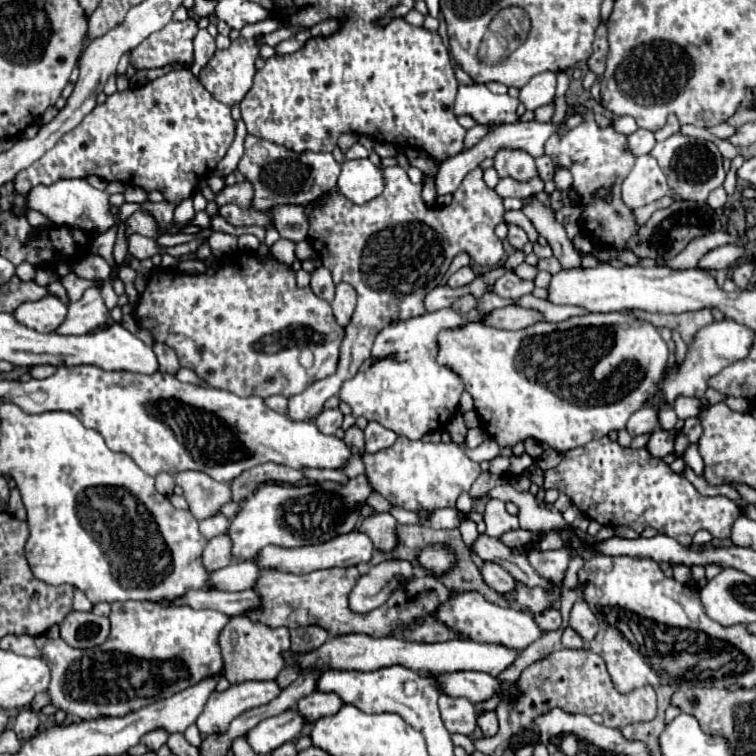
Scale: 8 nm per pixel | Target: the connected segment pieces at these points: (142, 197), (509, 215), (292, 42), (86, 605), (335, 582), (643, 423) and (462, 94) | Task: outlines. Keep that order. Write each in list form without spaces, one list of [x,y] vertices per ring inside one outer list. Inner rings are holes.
[[[128,187],[124,191],[124,201],[126,203],[144,203],[148,199],[148,193],[142,191],[140,187]]]
[[[506,211],[506,223],[514,223],[514,225],[522,227],[526,231],[526,235],[532,239],[532,243],[536,245],[538,231],[534,229],[534,225],[530,223],[530,219],[526,219],[526,215],[522,211]]]
[[[316,25],[316,27],[312,27],[312,29],[300,31],[298,35],[294,35],[294,37],[290,37],[290,39],[286,39],[286,41],[278,43],[278,45],[276,45],[276,51],[278,51],[280,55],[294,53],[294,51],[298,51],[298,49],[306,43],[306,39],[310,39],[310,37],[314,37],[314,35],[322,35],[324,31],[326,31],[326,29],[324,29],[324,25]]]
[[[74,589],[74,605],[72,605],[72,609],[76,609],[76,611],[92,611],[92,603],[88,601],[88,597],[78,589]]]
[[[356,567],[346,569],[322,569],[312,571],[304,575],[284,573],[276,569],[260,569],[260,579],[256,583],[256,591],[262,597],[262,605],[254,611],[248,611],[246,615],[252,621],[262,621],[270,627],[308,627],[308,625],[320,625],[330,635],[344,635],[344,633],[366,633],[374,637],[386,637],[386,635],[398,635],[400,639],[414,639],[418,643],[438,643],[446,639],[466,639],[464,635],[458,635],[458,631],[450,631],[450,627],[442,627],[438,619],[430,619],[438,605],[442,605],[446,599],[450,599],[452,591],[446,589],[436,577],[414,577],[406,583],[404,589],[398,589],[388,603],[382,607],[358,615],[350,611],[348,595],[360,577]]]
[[[646,405],[638,411],[634,411],[634,415],[630,415],[628,425],[626,425],[628,433],[632,437],[636,435],[646,435],[646,433],[654,433],[660,429],[660,421],[658,421],[658,411],[652,405]]]
[[[460,85],[454,105],[454,115],[470,115],[482,125],[502,125],[516,123],[518,99],[510,95],[494,95],[486,89],[486,85]]]

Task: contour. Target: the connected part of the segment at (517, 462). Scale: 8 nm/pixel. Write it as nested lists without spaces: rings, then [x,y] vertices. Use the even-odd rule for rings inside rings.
[[[524,453],[522,457],[510,457],[510,461],[512,461],[512,467],[510,467],[508,475],[522,475],[522,471],[530,467],[530,463],[532,463],[532,457]]]

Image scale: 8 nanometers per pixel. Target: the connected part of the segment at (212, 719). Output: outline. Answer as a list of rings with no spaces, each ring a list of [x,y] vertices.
[[[250,681],[230,685],[226,691],[214,691],[204,705],[204,711],[196,719],[202,735],[214,735],[226,731],[226,727],[248,709],[270,703],[278,697],[280,687],[276,681]]]

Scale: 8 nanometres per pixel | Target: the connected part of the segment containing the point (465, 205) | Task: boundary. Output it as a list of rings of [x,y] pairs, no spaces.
[[[402,167],[384,169],[386,187],[384,187],[382,195],[378,195],[376,199],[372,199],[366,205],[354,205],[338,191],[324,193],[324,195],[334,195],[334,199],[330,199],[330,203],[326,203],[326,207],[318,207],[318,211],[314,211],[314,215],[310,215],[308,239],[310,239],[310,245],[314,247],[314,251],[320,255],[322,265],[326,269],[330,269],[335,285],[346,281],[356,289],[358,305],[356,305],[350,325],[346,327],[344,341],[340,345],[338,371],[326,379],[312,383],[306,391],[292,395],[288,399],[290,419],[302,421],[302,419],[314,419],[316,415],[320,415],[324,409],[324,403],[330,397],[338,395],[342,383],[346,379],[352,379],[358,373],[360,365],[370,357],[372,343],[374,343],[378,331],[382,331],[382,327],[394,323],[394,319],[412,319],[412,317],[424,315],[426,309],[422,307],[422,299],[426,297],[426,291],[432,291],[442,281],[452,259],[458,253],[466,251],[472,261],[476,261],[478,265],[488,267],[488,269],[496,267],[502,261],[504,249],[502,249],[502,241],[496,237],[494,229],[498,223],[504,221],[504,211],[506,211],[504,199],[484,183],[482,175],[484,175],[482,167],[476,167],[474,171],[470,171],[464,177],[464,181],[460,183],[458,191],[454,193],[452,203],[446,207],[444,205],[428,207],[420,197],[422,185],[414,185]]]

